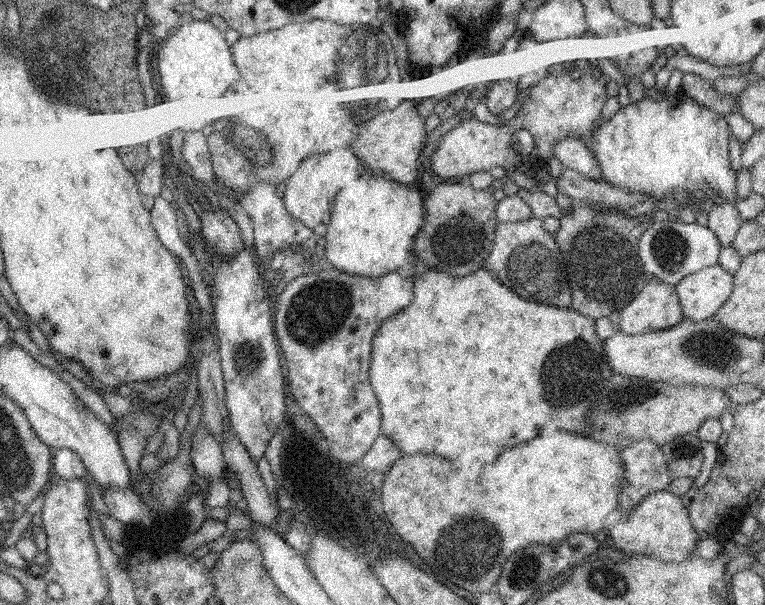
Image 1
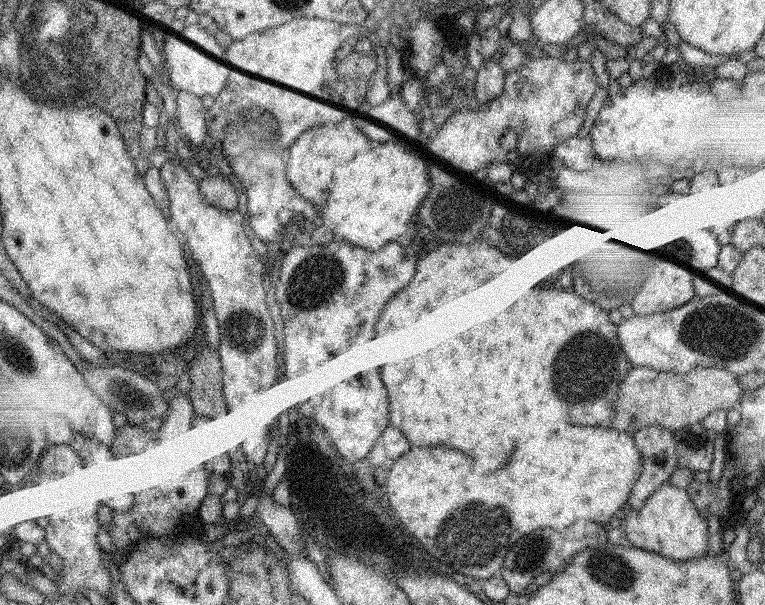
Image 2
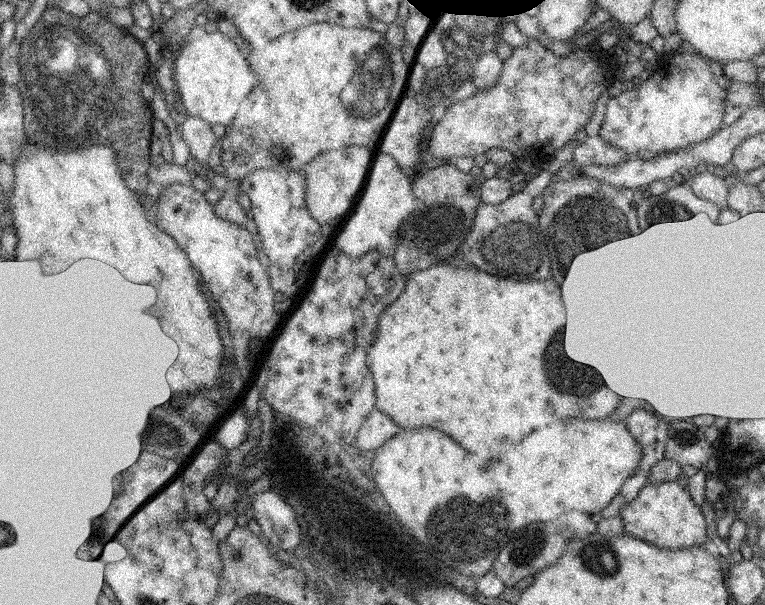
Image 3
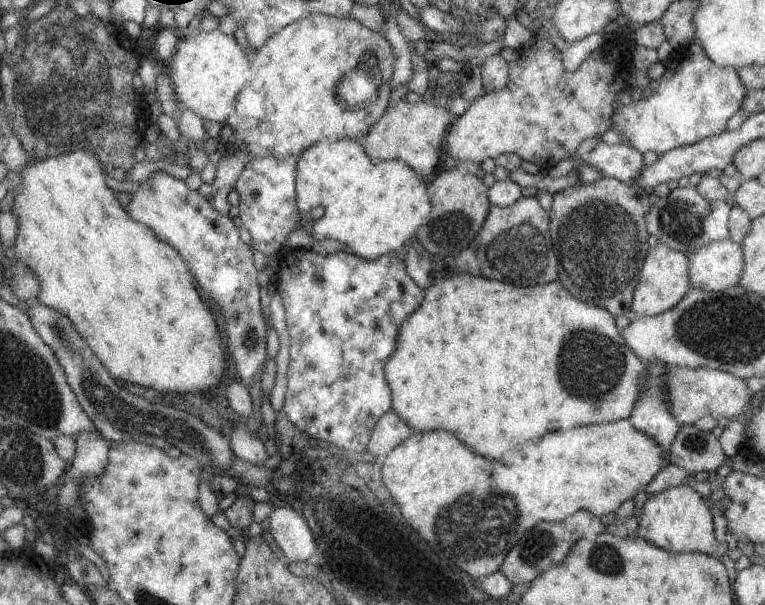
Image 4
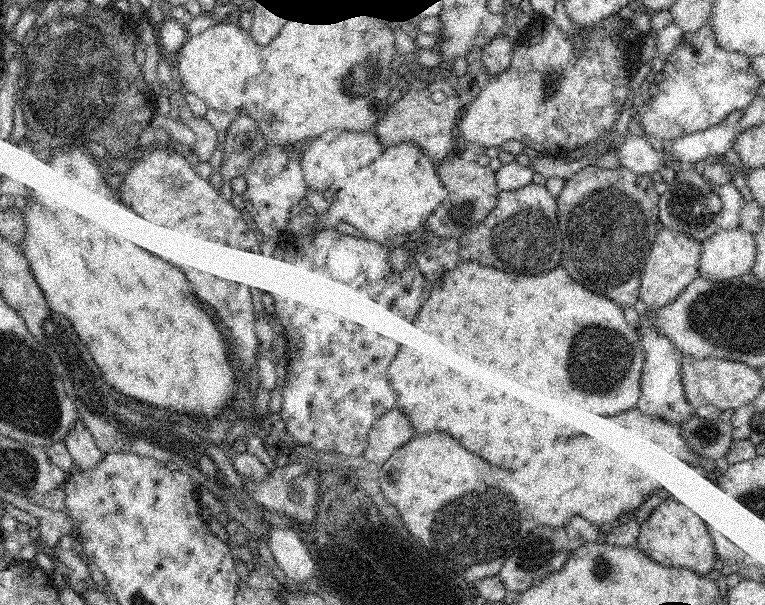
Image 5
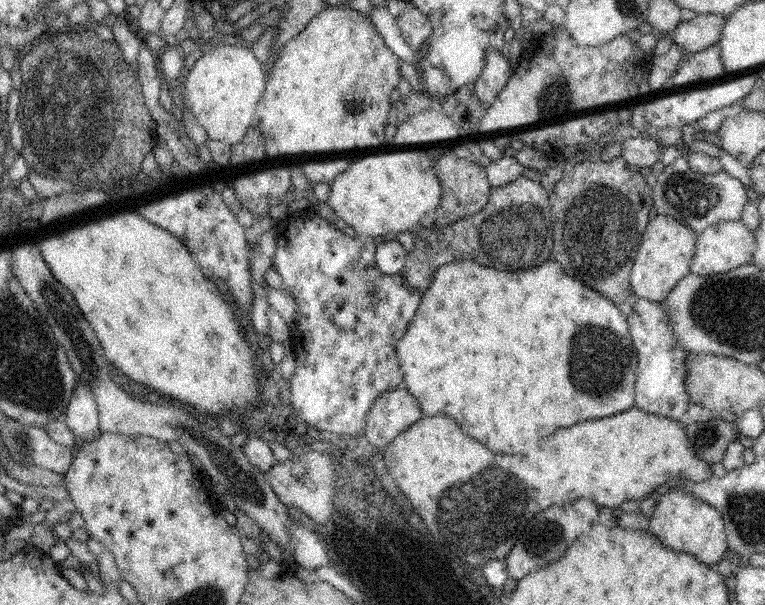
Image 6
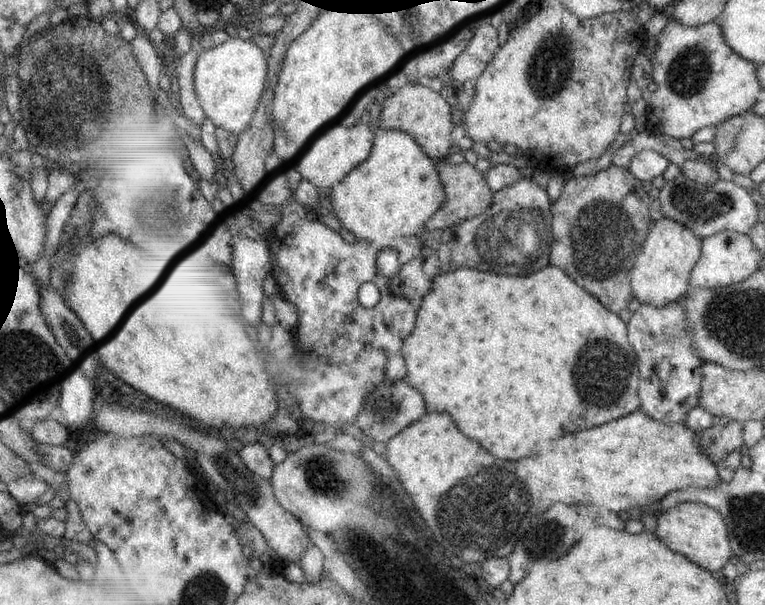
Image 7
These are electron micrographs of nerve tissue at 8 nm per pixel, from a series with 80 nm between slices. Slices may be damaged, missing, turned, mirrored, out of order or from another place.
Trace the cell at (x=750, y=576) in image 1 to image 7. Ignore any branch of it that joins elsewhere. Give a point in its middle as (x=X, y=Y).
(x=755, y=590)

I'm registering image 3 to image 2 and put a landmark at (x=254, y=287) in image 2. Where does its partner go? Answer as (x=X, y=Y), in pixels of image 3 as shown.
(x=269, y=311)

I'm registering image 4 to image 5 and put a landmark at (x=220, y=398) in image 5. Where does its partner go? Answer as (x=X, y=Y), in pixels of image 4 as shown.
(x=225, y=388)

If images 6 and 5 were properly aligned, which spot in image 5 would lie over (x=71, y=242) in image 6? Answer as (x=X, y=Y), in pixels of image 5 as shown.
(x=74, y=276)

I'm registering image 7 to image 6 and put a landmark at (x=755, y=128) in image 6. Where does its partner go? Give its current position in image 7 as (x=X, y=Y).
(x=755, y=140)

